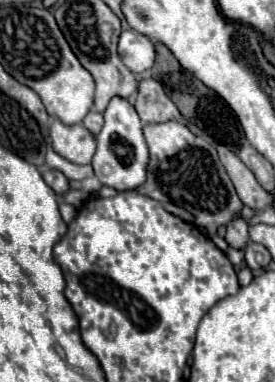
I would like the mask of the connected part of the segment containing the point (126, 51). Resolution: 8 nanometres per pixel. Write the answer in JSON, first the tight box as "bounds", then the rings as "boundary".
{"bounds":[119,31,155,73],"boundary":[[[123,31],[119,37],[119,57],[133,73],[141,73],[153,67],[155,49],[145,35],[135,31]]]}

